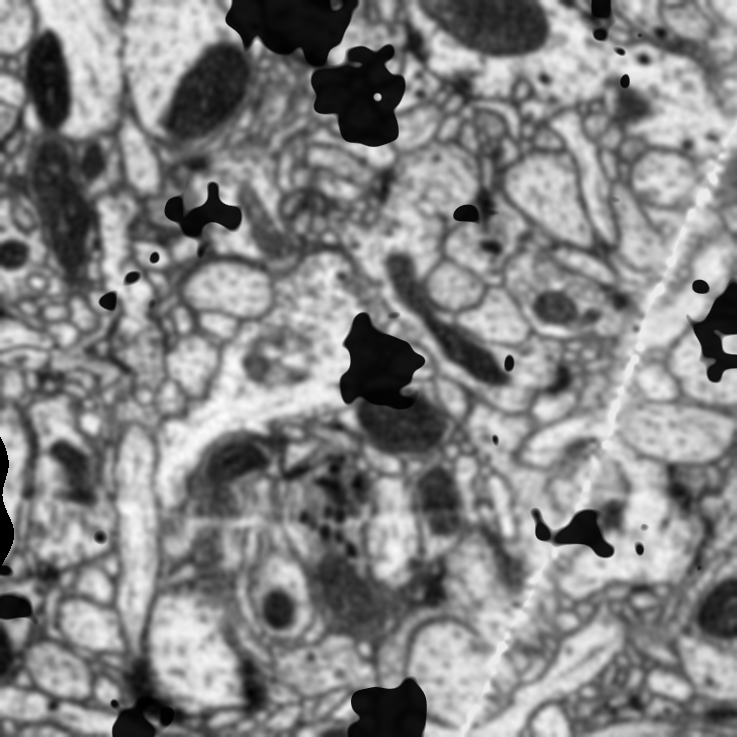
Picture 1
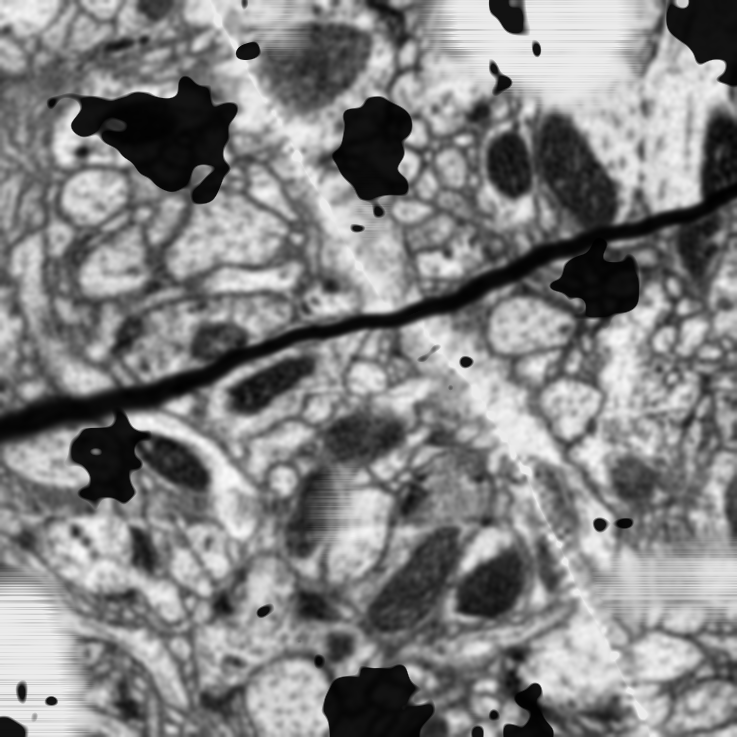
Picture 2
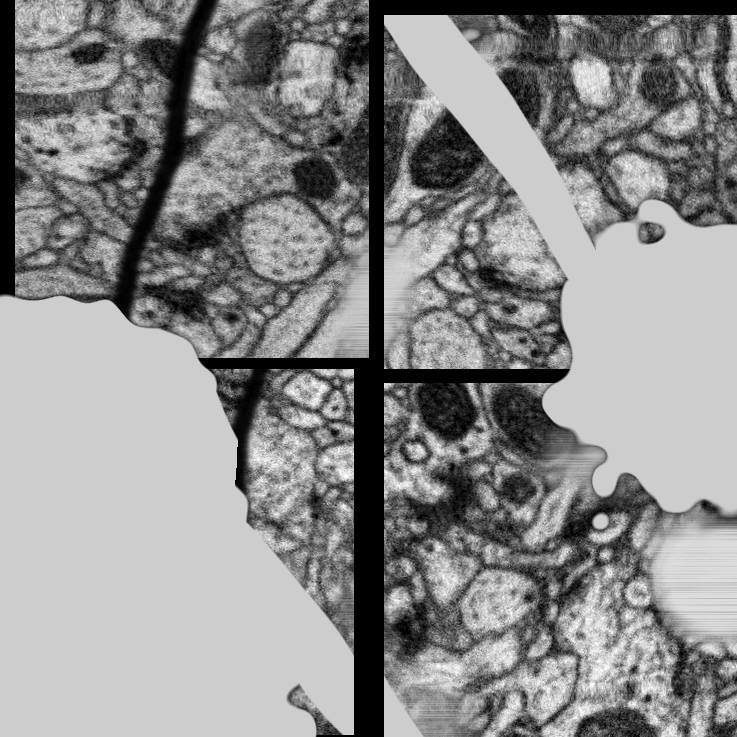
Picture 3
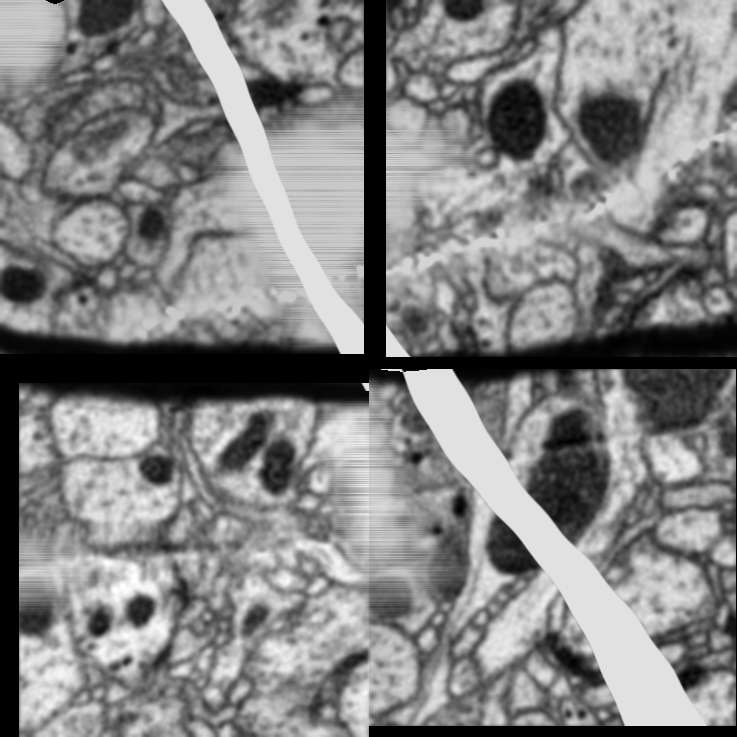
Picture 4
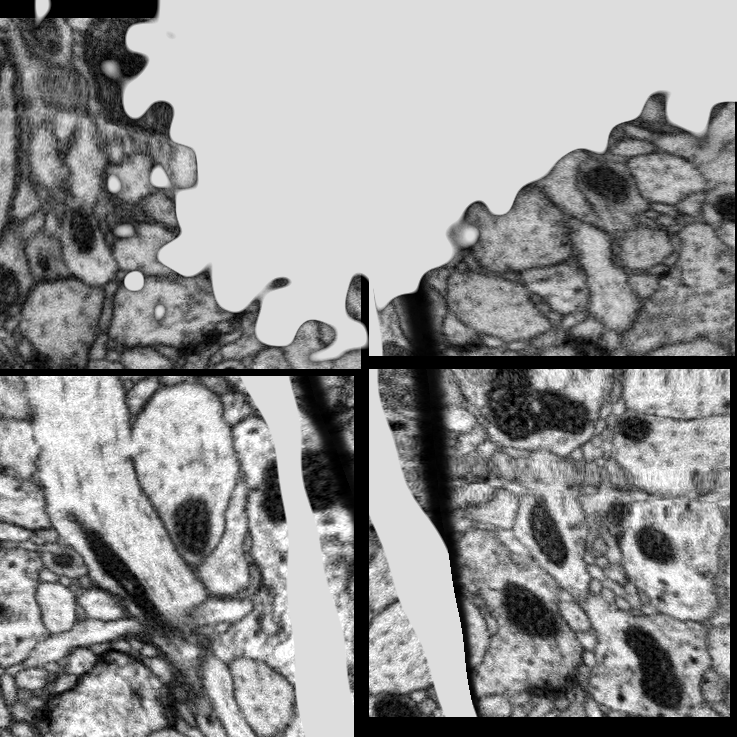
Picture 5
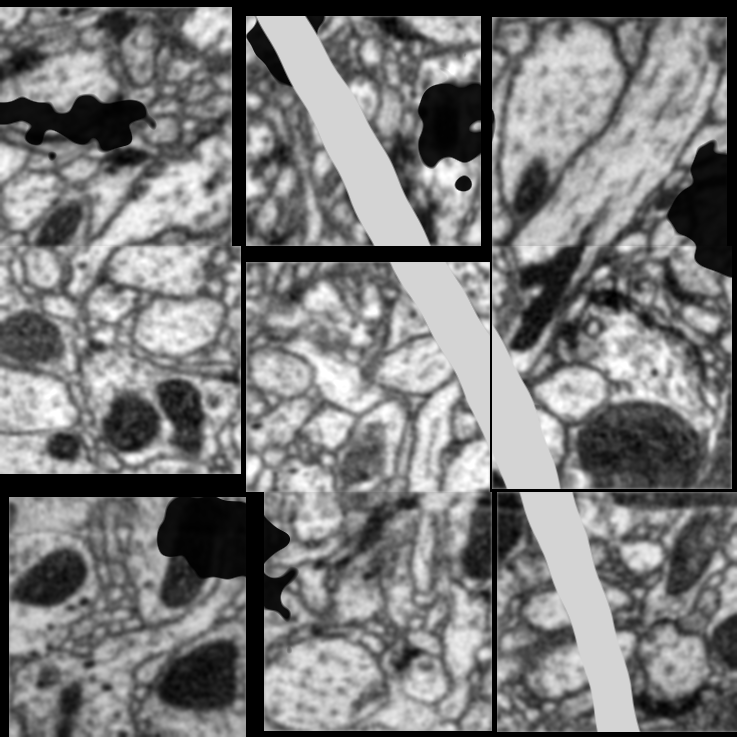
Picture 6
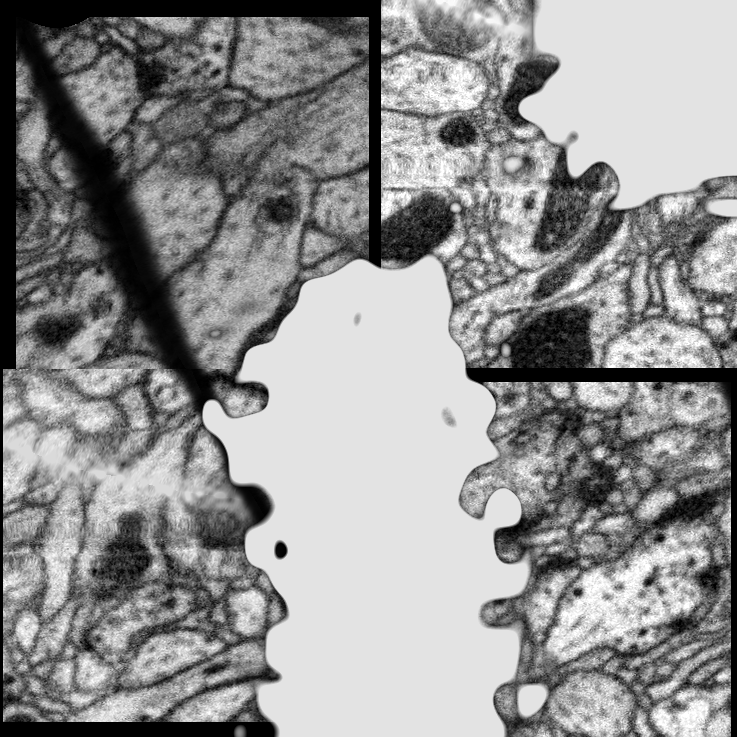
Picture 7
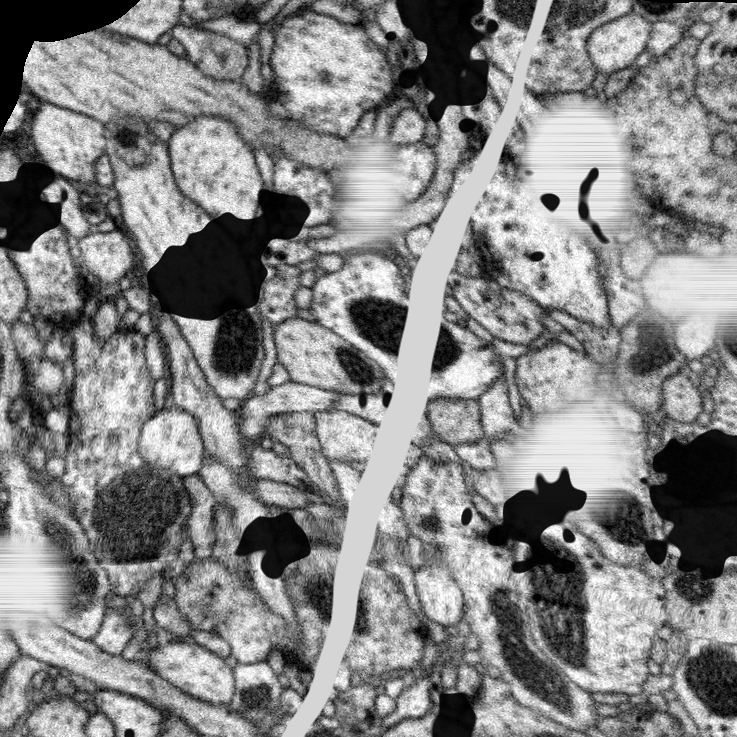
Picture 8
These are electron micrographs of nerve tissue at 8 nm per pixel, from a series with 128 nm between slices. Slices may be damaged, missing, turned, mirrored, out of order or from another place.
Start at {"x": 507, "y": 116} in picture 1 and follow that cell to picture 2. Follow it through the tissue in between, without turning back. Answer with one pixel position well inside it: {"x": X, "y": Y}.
{"x": 264, "y": 189}

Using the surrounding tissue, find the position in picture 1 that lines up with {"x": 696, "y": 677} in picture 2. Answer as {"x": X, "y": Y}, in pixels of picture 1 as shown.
{"x": 70, "y": 644}

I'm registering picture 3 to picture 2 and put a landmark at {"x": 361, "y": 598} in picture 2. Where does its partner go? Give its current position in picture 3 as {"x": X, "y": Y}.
{"x": 329, "y": 139}

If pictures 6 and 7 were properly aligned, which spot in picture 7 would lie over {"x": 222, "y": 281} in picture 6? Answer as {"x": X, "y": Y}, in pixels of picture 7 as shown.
{"x": 638, "y": 715}

